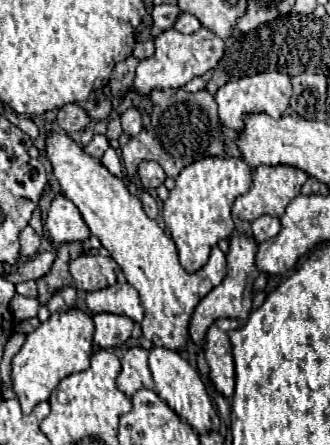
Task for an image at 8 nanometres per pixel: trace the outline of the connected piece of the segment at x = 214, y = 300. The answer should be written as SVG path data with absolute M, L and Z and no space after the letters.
M232 237L230 239L230 249L226 253L226 261L228 261L228 273L224 277L224 281L214 287L194 309L192 313L192 319L190 319L190 327L188 327L188 333L190 333L190 339L194 343L202 343L208 327L216 321L216 319L248 319L250 311L252 311L252 283L254 279L258 277L258 271L256 271L256 265L254 265L254 255L256 255L256 241L250 239L250 237Z

